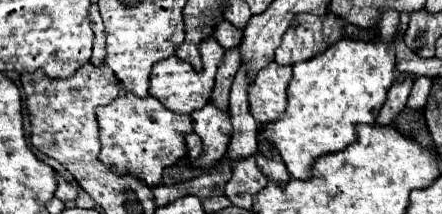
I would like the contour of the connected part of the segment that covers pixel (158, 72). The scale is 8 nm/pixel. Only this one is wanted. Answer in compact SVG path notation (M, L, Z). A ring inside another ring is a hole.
M208 37L202 45L202 63L204 63L204 69L198 73L192 69L192 65L176 59L174 55L168 57L168 59L162 59L160 63L156 63L152 67L152 73L150 73L150 87L148 87L148 93L152 97L156 97L160 103L164 103L170 111L174 113L182 113L182 115L190 115L192 111L198 111L202 109L206 103L208 103L208 95L214 87L214 75L216 75L216 69L218 69L218 63L220 59L224 57L224 51L214 37Z

